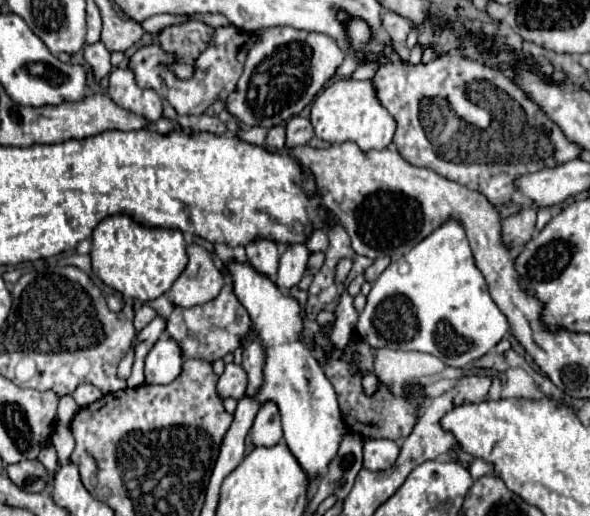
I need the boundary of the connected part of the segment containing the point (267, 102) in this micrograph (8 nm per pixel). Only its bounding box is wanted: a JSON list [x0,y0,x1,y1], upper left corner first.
[227,27,345,129]

